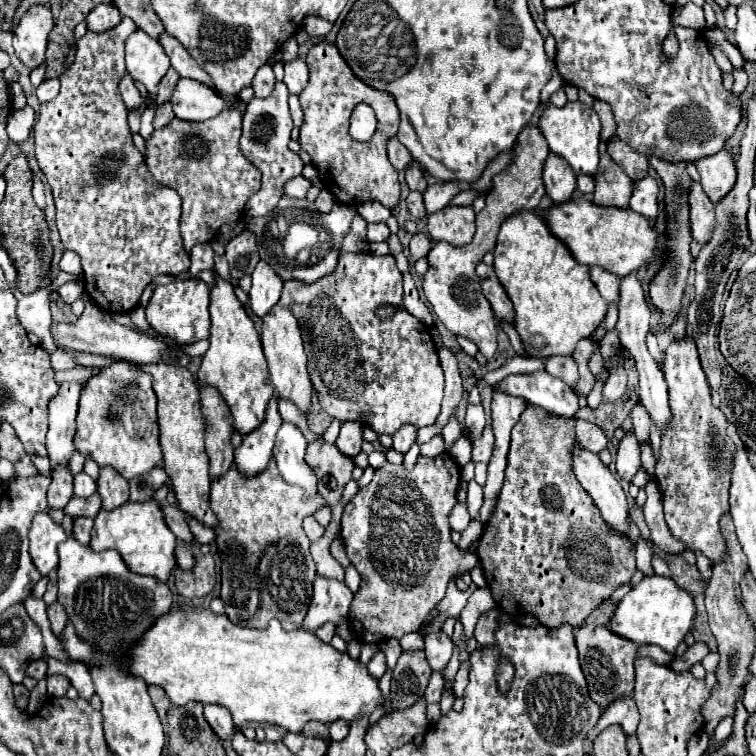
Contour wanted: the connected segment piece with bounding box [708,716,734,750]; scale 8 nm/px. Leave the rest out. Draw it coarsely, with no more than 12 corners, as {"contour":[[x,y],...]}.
{"contour":[[734,716],[722,718],[714,730],[708,750],[732,734]]}

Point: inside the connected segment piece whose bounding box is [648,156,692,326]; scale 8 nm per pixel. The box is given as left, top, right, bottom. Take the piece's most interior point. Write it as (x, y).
(666, 289)

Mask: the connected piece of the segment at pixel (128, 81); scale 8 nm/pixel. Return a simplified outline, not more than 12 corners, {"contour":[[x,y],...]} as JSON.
{"contour":[[128,72],[120,80],[120,94],[128,110],[140,108],[142,98]]}

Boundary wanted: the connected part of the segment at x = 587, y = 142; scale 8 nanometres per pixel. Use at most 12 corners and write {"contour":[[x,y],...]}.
{"contour":[[548,106],[540,128],[576,174],[598,174],[598,114]]}

